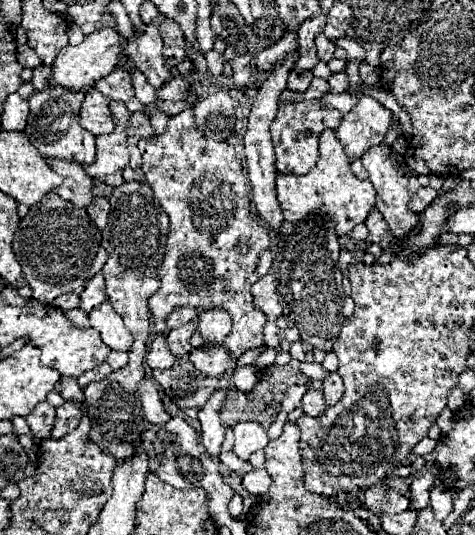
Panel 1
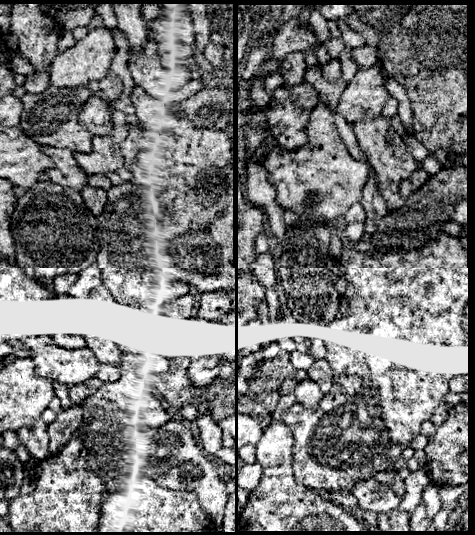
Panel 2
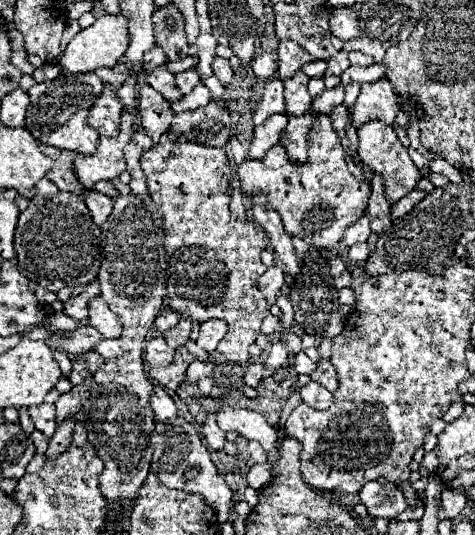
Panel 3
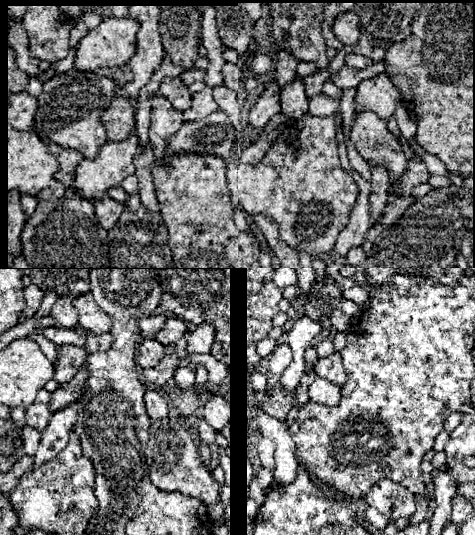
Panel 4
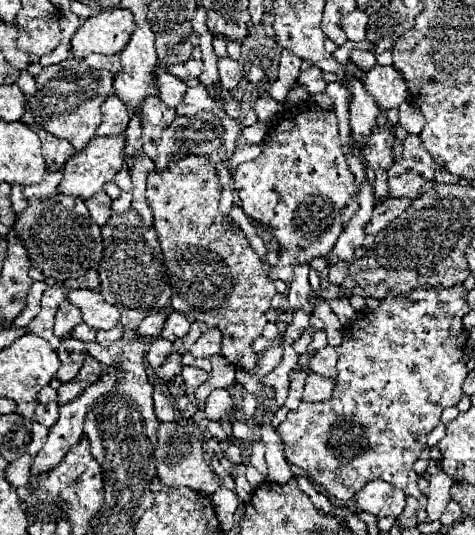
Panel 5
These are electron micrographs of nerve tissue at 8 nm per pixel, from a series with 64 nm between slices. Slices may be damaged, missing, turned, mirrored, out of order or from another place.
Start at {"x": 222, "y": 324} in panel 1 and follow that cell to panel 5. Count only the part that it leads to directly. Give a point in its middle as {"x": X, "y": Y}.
{"x": 209, "y": 345}

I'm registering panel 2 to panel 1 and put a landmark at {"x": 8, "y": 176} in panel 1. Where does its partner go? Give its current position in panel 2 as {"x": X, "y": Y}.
{"x": 4, "y": 166}

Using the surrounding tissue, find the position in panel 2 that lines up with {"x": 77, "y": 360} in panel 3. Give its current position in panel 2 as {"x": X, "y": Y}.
{"x": 71, "y": 377}

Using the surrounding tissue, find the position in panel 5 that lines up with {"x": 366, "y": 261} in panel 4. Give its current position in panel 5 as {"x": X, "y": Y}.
{"x": 369, "y": 258}

